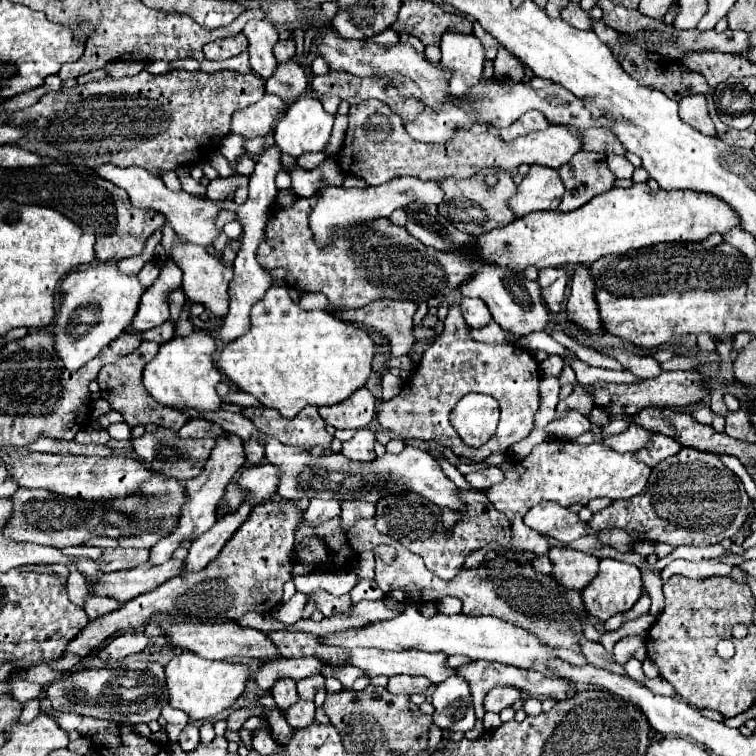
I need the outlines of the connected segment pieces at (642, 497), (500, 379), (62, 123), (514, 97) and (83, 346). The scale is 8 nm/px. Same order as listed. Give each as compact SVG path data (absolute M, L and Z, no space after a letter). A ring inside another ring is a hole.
M682 447L678 455L664 459L651 470L648 485L640 495L614 501L608 509L594 513L588 527L594 531L622 527L630 533L634 543L646 539L654 543L664 541L672 547L712 545L722 539L734 539L742 531L750 517L750 505L752 501L746 495L740 477L726 469L716 455Z
M458 303L450 305L448 315L444 319L444 333L440 337L436 337L436 341L424 351L416 373L406 383L406 389L410 389L410 393L400 393L392 401L382 401L380 403L378 421L384 429L396 433L400 439L404 439L404 437L414 437L414 439L422 439L422 441L434 439L434 441L450 447L456 455L470 457L474 461L480 461L482 457L486 457L494 451L506 453L506 449L510 445L524 439L534 429L534 415L538 413L538 407L540 407L540 397L538 397L540 369L538 369L538 363L536 363L534 355L526 349L520 349L520 347L508 345L508 343L480 343L480 341L474 341L470 337L470 331L472 329L468 327L468 323L464 321L464 317L460 313L460 305ZM470 391L492 395L500 403L500 411L502 411L500 425L498 425L498 431L496 431L494 439L490 443L486 443L482 449L468 449L460 441L460 437L456 437L456 429L450 425L450 411Z
M176 69L164 75L152 75L148 71L140 71L134 77L106 77L100 81L88 81L84 85L76 85L72 89L66 91L58 91L58 93L46 93L36 105L16 111L14 117L8 121L14 127L22 127L26 131L26 135L18 141L14 141L12 145L20 145L22 149L28 149L32 153L38 153L42 157L50 157L56 163L62 165L76 165L76 167L84 167L84 169L96 169L100 165L112 163L118 167L142 167L146 171L150 171L152 175L164 175L168 171L176 171L180 167L192 167L192 165L200 165L204 161L210 161L210 157L220 149L220 141L222 137L230 131L230 121L232 121L232 113L238 109L244 109L246 105L252 105L256 101L260 101L264 95L264 81L260 77L256 77L256 73L236 73L236 71L218 71L218 73L202 73L202 71L186 71L186 69Z
M490 81L484 87L472 87L472 91L464 99L472 103L478 123L490 123L496 127L508 127L510 123L514 123L518 117L522 117L530 109L542 111L544 117L554 125L564 123L564 125L574 125L578 129L588 129L588 127L602 127L608 123L608 117L594 119L590 115L590 111L584 107L584 103L560 85L548 85L544 89L536 90L526 83L514 85L514 87L504 87L496 81Z
M88 263L84 269L72 271L62 283L62 303L56 319L56 351L62 357L68 371L80 369L94 359L102 347L114 341L130 323L138 311L140 297L146 291L138 275L126 275L118 269L118 263Z

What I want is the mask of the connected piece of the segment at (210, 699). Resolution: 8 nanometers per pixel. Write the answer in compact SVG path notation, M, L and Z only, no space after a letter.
M182 651L166 665L170 705L186 711L192 721L212 719L226 707L230 707L244 693L248 679L250 679L250 671L248 671L248 665L244 665L244 663L208 661L190 651Z

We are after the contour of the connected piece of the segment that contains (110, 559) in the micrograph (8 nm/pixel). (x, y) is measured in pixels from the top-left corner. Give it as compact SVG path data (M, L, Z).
M104 549L102 557L98 559L98 565L104 573L120 571L120 569L132 569L144 561L148 561L150 549Z

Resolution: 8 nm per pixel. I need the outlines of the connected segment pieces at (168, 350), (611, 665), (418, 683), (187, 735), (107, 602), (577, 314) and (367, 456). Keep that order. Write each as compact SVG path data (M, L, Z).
M194 331L188 337L174 337L160 345L158 355L144 367L144 387L162 405L178 409L192 409L200 415L214 413L222 407L222 399L216 393L216 385L222 381L220 371L214 367L212 353L216 351L210 333Z
M582 639L580 643L582 643L582 655L590 665L596 665L598 669L608 669L610 673L616 673L616 675L626 675L624 665L616 663L616 659L612 659L612 653L608 653L600 643L594 643L588 639Z
M396 675L390 679L388 689L392 689L392 693L424 693L428 687L432 687L432 681L428 681L426 677L410 677L410 675Z
M188 723L188 725L182 729L178 743L180 743L180 747L182 747L184 751L196 749L198 743L200 743L200 727L198 727L196 723Z
M88 593L86 595L86 601L84 601L84 611L90 619L96 619L100 615L106 615L114 609L118 609L120 603L116 599L110 599L110 597L100 597L100 595L94 595L94 593Z
M576 265L572 271L572 291L568 297L568 319L578 323L590 333L600 333L600 313L594 297L594 277L584 265Z
M370 429L356 431L356 435L342 445L340 453L348 459L354 459L354 461L372 461L376 457L376 453L374 453L374 431L370 431Z

